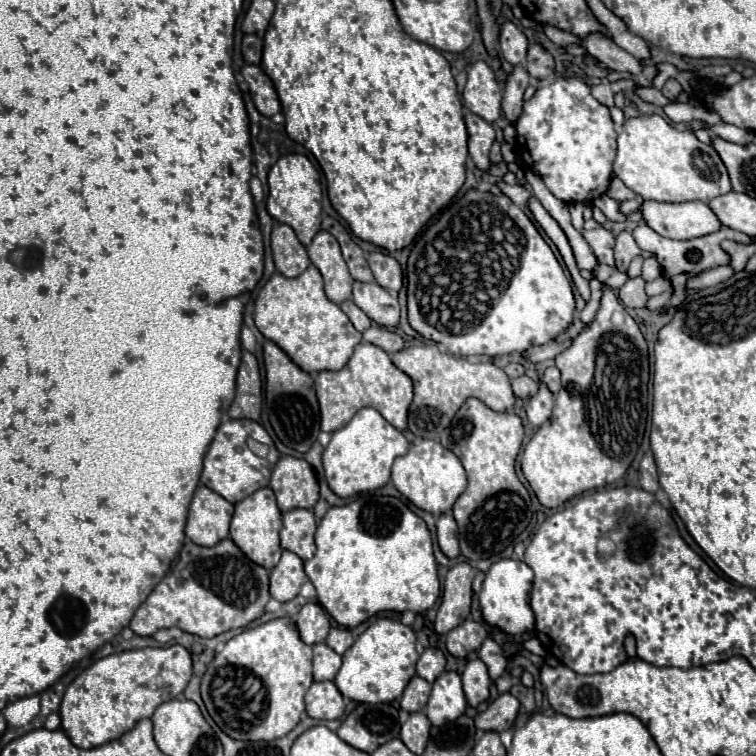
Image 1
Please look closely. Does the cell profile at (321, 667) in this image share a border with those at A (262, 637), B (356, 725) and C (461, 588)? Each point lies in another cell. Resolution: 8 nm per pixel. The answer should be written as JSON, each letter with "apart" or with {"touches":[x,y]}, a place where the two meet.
{"A":{"touches":[312,664]},"B":"apart","C":"apart"}

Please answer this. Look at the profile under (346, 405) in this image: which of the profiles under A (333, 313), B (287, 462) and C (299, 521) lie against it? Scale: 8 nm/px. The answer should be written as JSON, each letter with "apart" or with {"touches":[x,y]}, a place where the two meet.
{"A":{"touches":[343,366]},"B":"apart","C":"apart"}

